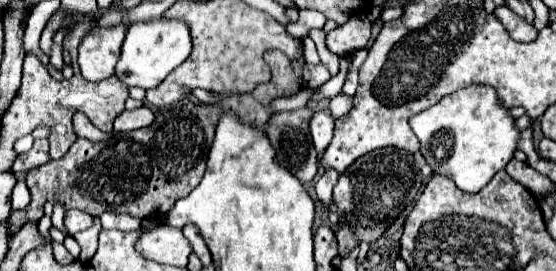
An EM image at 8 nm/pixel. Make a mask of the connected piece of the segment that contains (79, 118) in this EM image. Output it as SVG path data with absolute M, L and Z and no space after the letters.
M82 112L74 114L74 134L78 138L86 138L86 140L92 140L92 142L100 142L100 140L106 140L108 136L112 136L112 134L100 132L96 126L92 126L92 122Z

